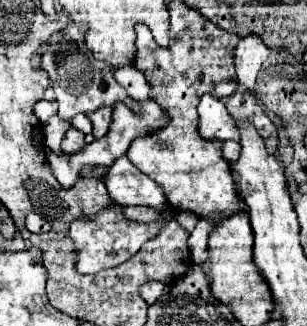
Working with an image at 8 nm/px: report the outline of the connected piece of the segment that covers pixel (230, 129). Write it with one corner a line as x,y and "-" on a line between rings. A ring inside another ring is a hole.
202,96
200,106
200,132
202,134
212,134
212,138
218,140
240,140
240,132
232,116
228,114
226,106
222,100
216,100
212,96

